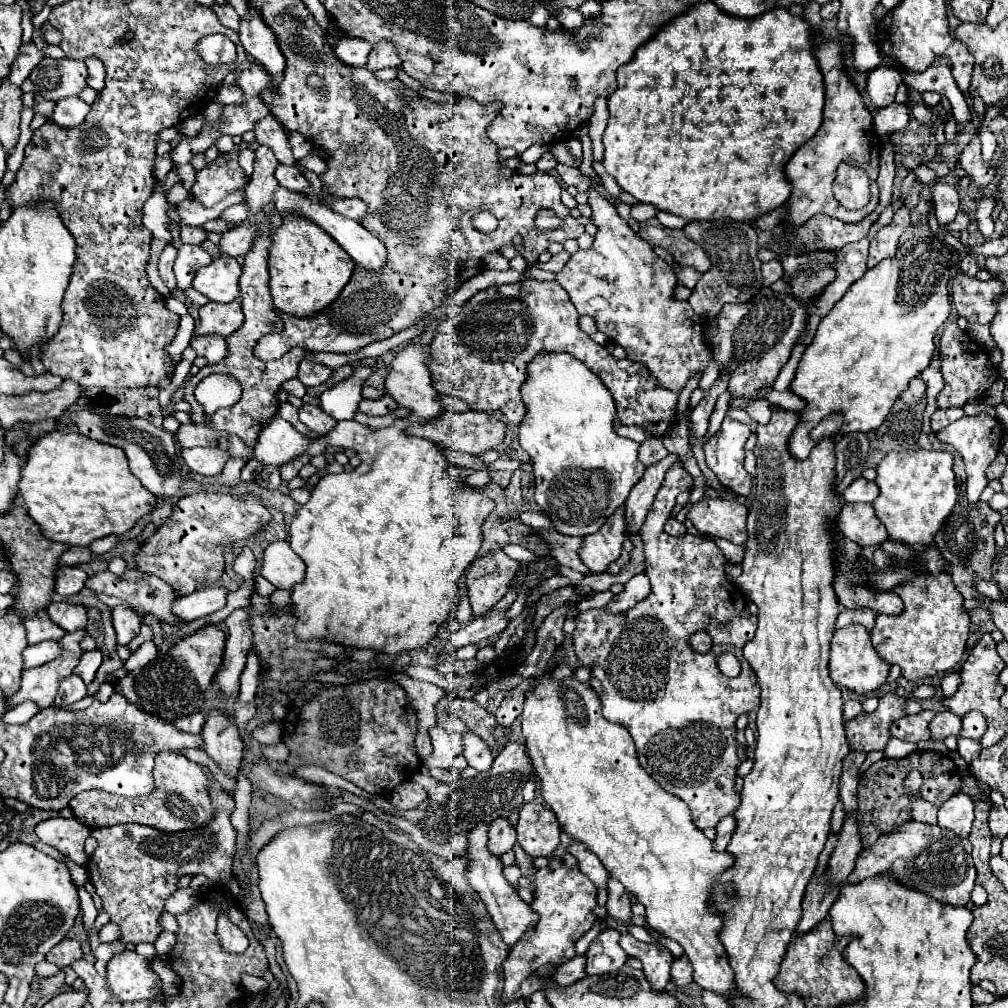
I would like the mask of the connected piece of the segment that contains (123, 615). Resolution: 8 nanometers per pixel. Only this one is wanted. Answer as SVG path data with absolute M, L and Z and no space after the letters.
M115 606L111 614L113 614L113 628L117 632L117 644L129 644L133 636L139 632L141 616L127 606Z

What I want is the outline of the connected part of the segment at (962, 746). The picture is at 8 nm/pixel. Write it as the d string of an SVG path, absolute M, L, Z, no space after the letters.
M957 738L959 740L959 754L967 760L967 762L971 762L971 760L975 760L979 754L981 754L981 744L977 742L977 740L969 740L969 738Z

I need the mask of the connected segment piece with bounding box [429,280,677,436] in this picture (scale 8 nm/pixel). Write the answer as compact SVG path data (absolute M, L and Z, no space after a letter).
M523 280L479 290L461 306L459 314L445 318L437 326L429 348L433 354L429 370L437 392L465 400L471 410L501 410L513 424L519 424L525 414L525 404L519 394L525 364L541 350L565 350L599 374L601 382L613 394L617 418L623 424L643 426L651 436L663 436L675 420L677 394L657 388L643 364L627 358L617 360L605 346L593 342L579 328L579 314L557 282Z

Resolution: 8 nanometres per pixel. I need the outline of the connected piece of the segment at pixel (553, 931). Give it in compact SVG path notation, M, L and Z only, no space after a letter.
M571 854L553 856L547 868L541 868L535 874L535 900L533 910L539 914L539 922L527 940L515 944L509 950L509 958L503 964L503 996L505 1000L525 998L537 990L541 990L541 982L533 976L541 966L555 964L561 966L563 962L575 956L575 942L595 924L597 916L593 908L597 906L597 888L587 880L581 872L579 862L573 860Z

